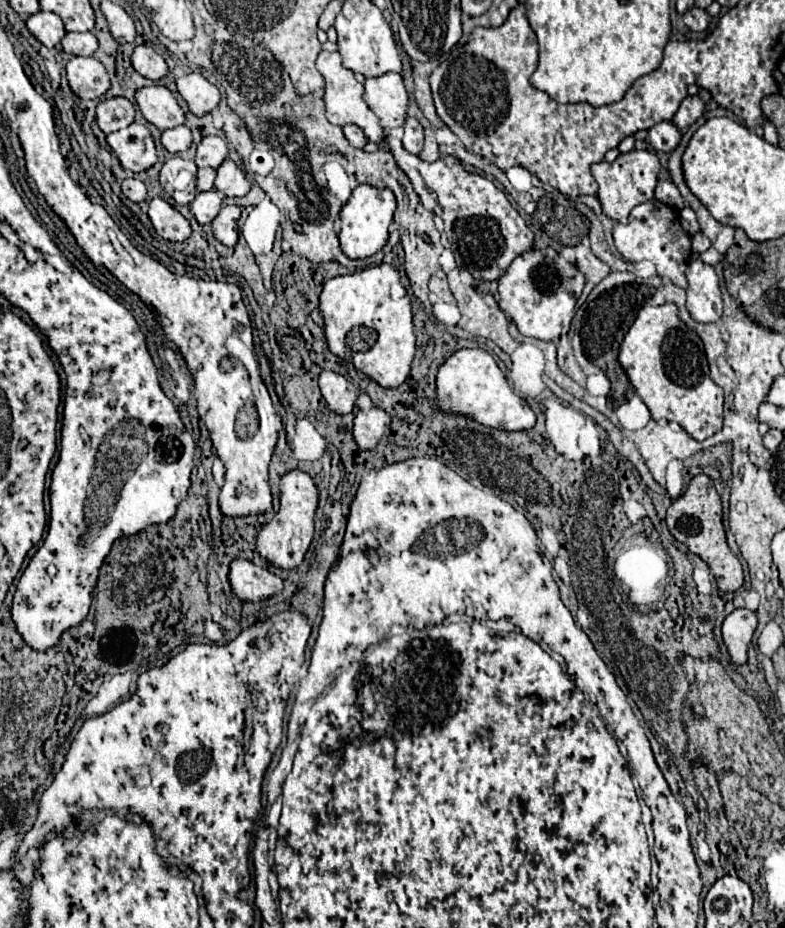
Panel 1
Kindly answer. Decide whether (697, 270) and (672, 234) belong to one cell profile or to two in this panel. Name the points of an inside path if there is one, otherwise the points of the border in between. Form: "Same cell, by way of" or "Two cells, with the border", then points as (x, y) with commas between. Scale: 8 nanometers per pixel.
Two cells, with the border (685, 290), (688, 288), (688, 280), (686, 279), (685, 272), (689, 260), (691, 260)

